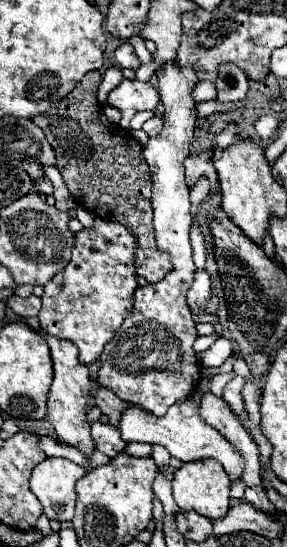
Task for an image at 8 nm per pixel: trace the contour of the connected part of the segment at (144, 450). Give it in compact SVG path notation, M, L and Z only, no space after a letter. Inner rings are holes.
M129 443L125 449L124 452L127 452L127 454L131 454L135 457L146 457L151 456L152 450L151 445L147 443Z

